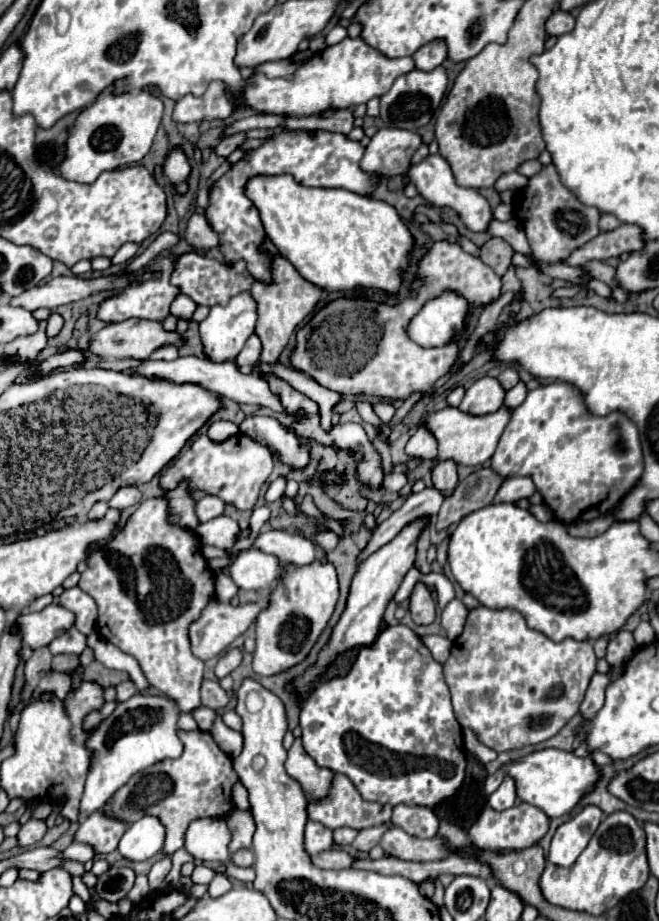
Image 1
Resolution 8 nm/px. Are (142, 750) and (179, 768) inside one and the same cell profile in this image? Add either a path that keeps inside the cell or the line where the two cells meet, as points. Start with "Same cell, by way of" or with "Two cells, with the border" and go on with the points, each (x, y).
Two cells, with the border (140, 771), (145, 771), (148, 767), (152, 767), (152, 765), (169, 758), (177, 759), (182, 755), (184, 749)

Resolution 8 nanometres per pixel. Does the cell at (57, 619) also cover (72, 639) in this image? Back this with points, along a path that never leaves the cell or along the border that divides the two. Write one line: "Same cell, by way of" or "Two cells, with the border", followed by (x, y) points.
Two cells, with the border (48, 646), (54, 639), (61, 637), (68, 629), (74, 626)

